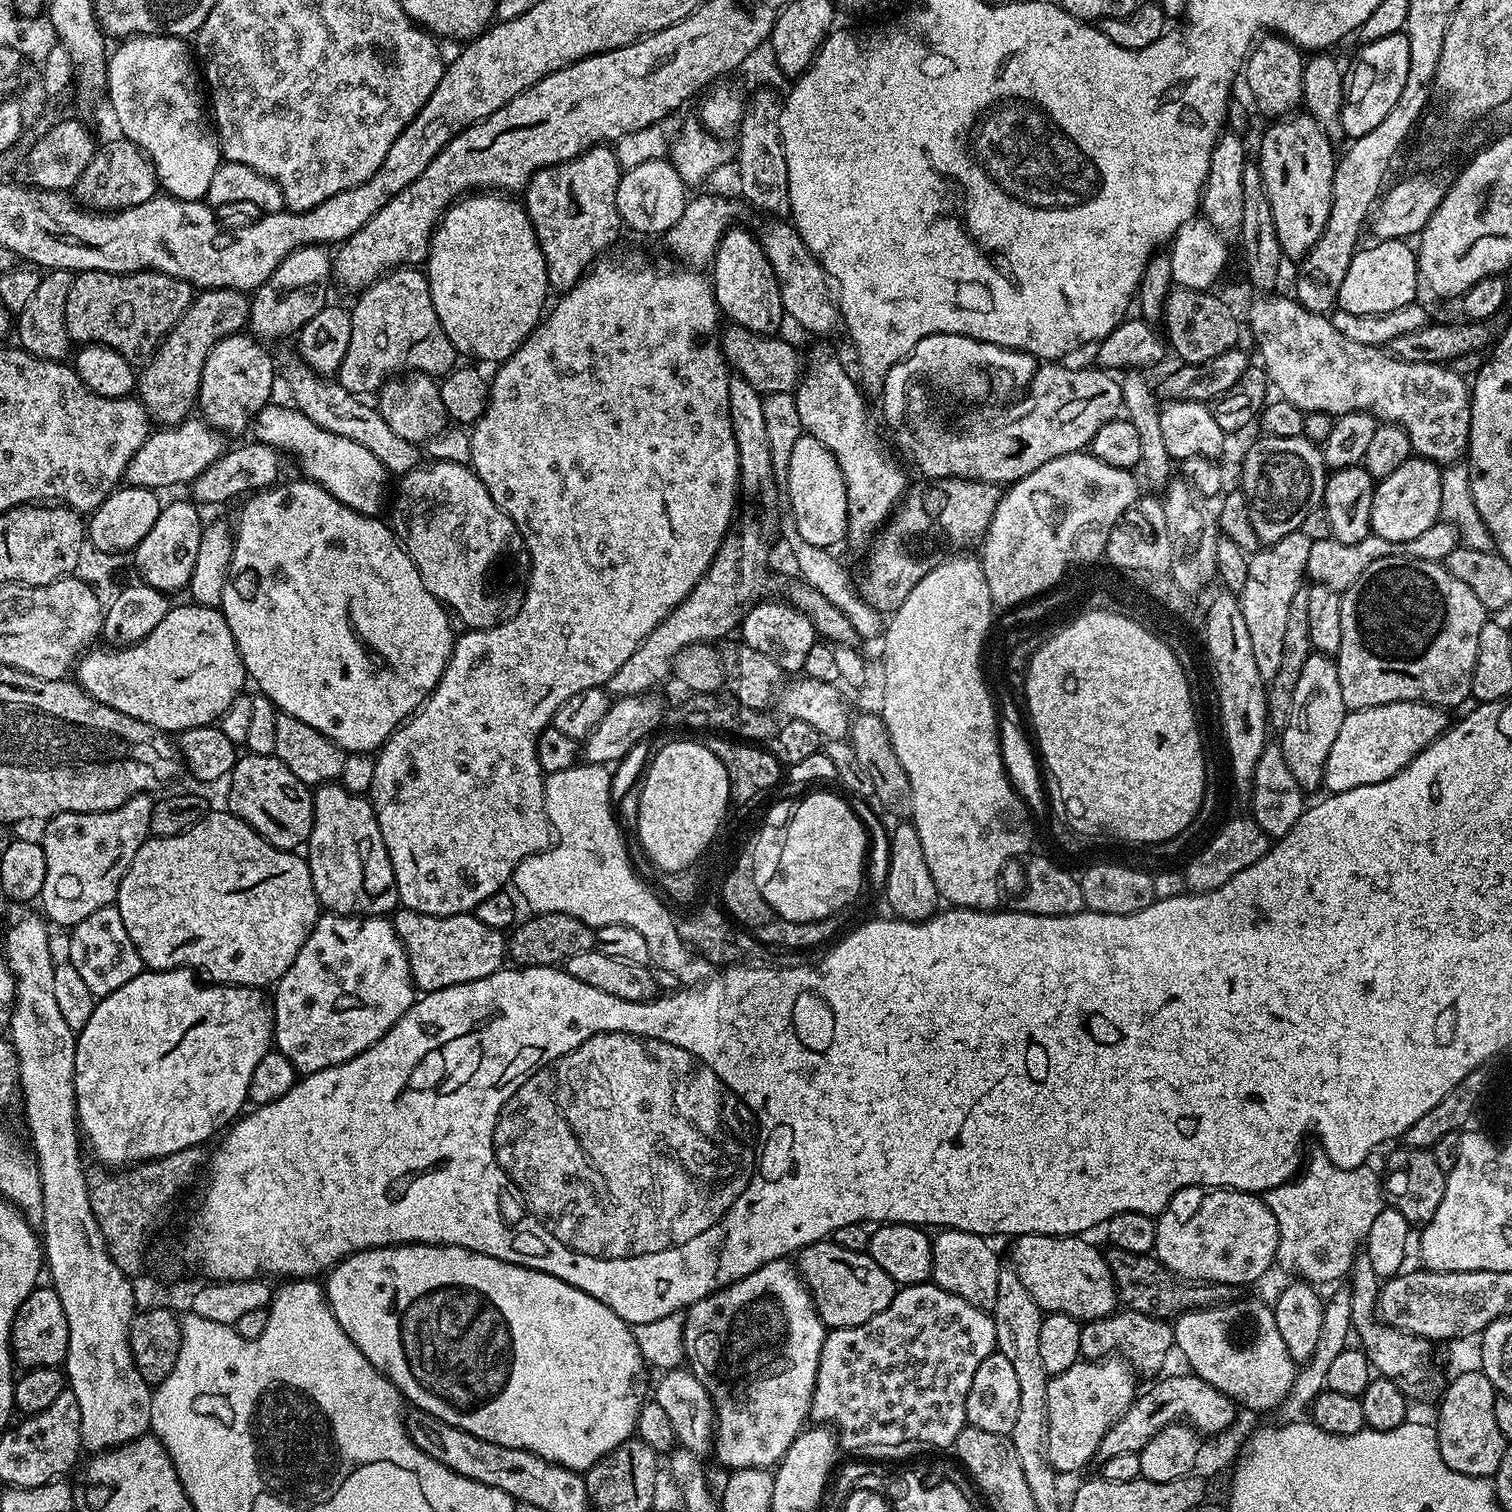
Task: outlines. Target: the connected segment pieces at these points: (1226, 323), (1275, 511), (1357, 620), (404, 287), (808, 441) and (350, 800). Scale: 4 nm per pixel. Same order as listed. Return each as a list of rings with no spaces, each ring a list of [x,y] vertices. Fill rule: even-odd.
[[[1173,287],[1172,293],[1164,303],[1162,324],[1168,327],[1166,340],[1186,364],[1205,364],[1210,358],[1218,358],[1218,354],[1226,354],[1226,350],[1239,345],[1239,332],[1242,329],[1237,313],[1228,305],[1227,299],[1211,291],[1195,292],[1189,288]]]
[[[1266,434],[1247,450],[1240,488],[1250,506],[1250,520],[1261,545],[1274,544],[1299,531],[1306,515],[1321,505],[1327,477],[1321,447],[1303,436],[1278,438]]]
[[[1391,556],[1370,562],[1362,574],[1358,574],[1358,582],[1354,582],[1344,593],[1342,602],[1342,646],[1334,657],[1338,670],[1338,686],[1342,686],[1342,702],[1348,712],[1366,710],[1370,706],[1386,706],[1390,702],[1410,702],[1416,700],[1419,704],[1435,704],[1437,708],[1453,710],[1465,699],[1472,695],[1472,675],[1474,674],[1474,662],[1478,658],[1478,633],[1484,623],[1490,619],[1487,608],[1478,602],[1477,596],[1458,582],[1454,574],[1450,574],[1443,563],[1435,560],[1420,560],[1416,556]]]
[[[419,267],[393,268],[385,276],[374,281],[371,286],[363,289],[359,296],[360,301],[350,308],[352,313],[350,342],[346,346],[346,358],[342,358],[342,366],[338,373],[338,383],[348,392],[375,393],[384,385],[385,380],[397,374],[410,372],[421,372],[424,376],[443,378],[457,367],[456,347],[452,345],[450,338],[446,338],[446,330],[442,330],[442,322],[438,322],[438,314],[430,298],[427,275]]]
[[[807,434],[800,435],[798,442],[794,442],[794,451],[790,453],[788,498],[798,532],[810,542],[811,546],[831,549],[834,546],[832,544],[838,543],[839,540],[843,541],[847,537],[847,494],[842,470],[830,450]]]
[[[333,782],[313,791],[312,805],[314,822],[306,859],[321,909],[337,916],[387,917],[397,907],[400,895],[371,799]]]

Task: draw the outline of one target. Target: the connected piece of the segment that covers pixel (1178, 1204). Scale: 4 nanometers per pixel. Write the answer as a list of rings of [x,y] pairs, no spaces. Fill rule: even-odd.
[[[1184,1188],[1180,1192],[1172,1195],[1172,1200],[1163,1212],[1159,1213],[1156,1220],[1156,1246],[1154,1255],[1156,1259],[1161,1260],[1166,1267],[1182,1280],[1190,1280],[1193,1282],[1203,1282],[1205,1284],[1235,1284],[1243,1286],[1243,1284],[1252,1284],[1268,1267],[1273,1267],[1276,1258],[1276,1247],[1278,1246],[1278,1222],[1274,1218],[1274,1214],[1270,1214],[1270,1210],[1265,1206],[1263,1199],[1259,1195],[1250,1192],[1238,1192],[1231,1188],[1218,1188],[1215,1190],[1205,1191],[1205,1196],[1199,1196],[1199,1191],[1191,1188]]]

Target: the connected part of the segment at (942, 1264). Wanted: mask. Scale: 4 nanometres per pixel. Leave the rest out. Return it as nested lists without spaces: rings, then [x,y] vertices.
[[[957,1228],[937,1231],[932,1242],[931,1283],[942,1290],[961,1296],[977,1306],[991,1306],[996,1301],[996,1291],[1002,1283],[1000,1260],[989,1241],[973,1232],[959,1232]]]

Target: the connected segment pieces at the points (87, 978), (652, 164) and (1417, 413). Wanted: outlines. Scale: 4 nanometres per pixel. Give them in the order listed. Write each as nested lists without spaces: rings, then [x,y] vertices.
[[[114,906],[99,908],[90,914],[90,918],[82,918],[82,922],[71,925],[72,937],[68,940],[67,963],[78,970],[80,977],[90,986],[90,990],[96,997],[103,998],[114,994],[118,986],[126,986],[130,978],[134,978],[140,972],[145,971],[142,958],[130,942],[130,934],[126,934],[126,925],[122,922],[122,914]]]
[[[667,159],[648,161],[625,171],[618,186],[618,212],[623,225],[642,233],[663,235],[678,222],[688,201],[687,187],[677,170]]]
[[[1260,294],[1253,299],[1246,311],[1247,327],[1250,329],[1255,347],[1260,347],[1260,356],[1262,367],[1268,373],[1268,379],[1271,387],[1276,388],[1283,399],[1294,402],[1294,406],[1298,406],[1306,412],[1325,412],[1333,418],[1345,416],[1351,412],[1369,412],[1371,416],[1375,416],[1377,421],[1397,424],[1402,426],[1402,430],[1406,430],[1406,434],[1410,434],[1410,442],[1412,443],[1412,451],[1417,456],[1422,456],[1426,460],[1432,460],[1438,465],[1447,466],[1453,462],[1459,461],[1468,450],[1468,435],[1470,434],[1470,414],[1472,413],[1472,402],[1470,399],[1470,384],[1469,381],[1464,381],[1458,373],[1455,372],[1455,367],[1445,366],[1442,364],[1427,364],[1426,362],[1408,362],[1400,360],[1391,352],[1383,347],[1375,348],[1374,346],[1362,346],[1362,342],[1354,342],[1351,338],[1346,338],[1346,334],[1340,333],[1339,330],[1334,330],[1331,319],[1327,315],[1311,312],[1306,310],[1296,299],[1291,295],[1276,296],[1277,294]]]

